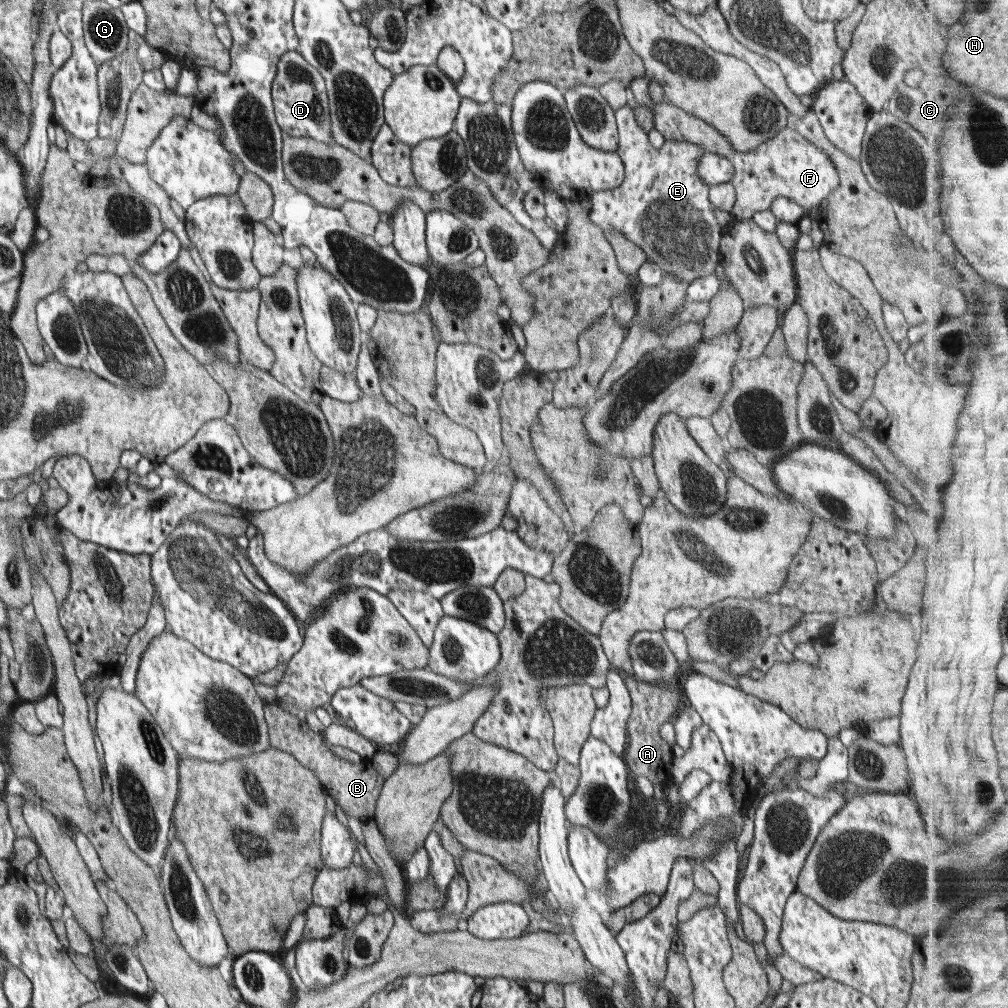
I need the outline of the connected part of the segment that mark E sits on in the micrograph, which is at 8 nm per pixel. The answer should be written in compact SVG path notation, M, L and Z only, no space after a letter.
M628 105L615 110L615 119L617 153L625 166L625 177L620 186L592 195L590 221L602 229L606 238L612 229L622 233L663 273L672 273L686 284L715 273L723 250L724 228L718 224L708 200L710 186L698 174L699 160L707 150L682 141L665 141L660 148L654 148L647 130L639 125L635 112Z

